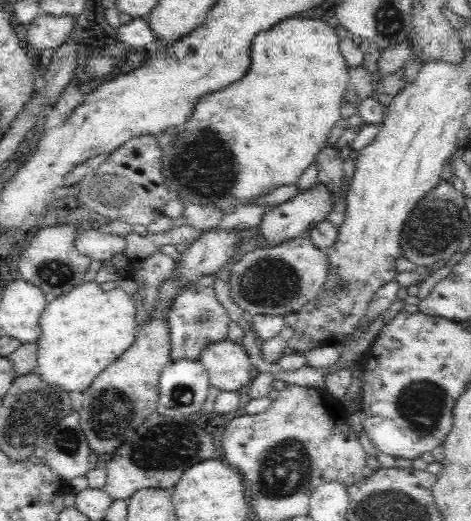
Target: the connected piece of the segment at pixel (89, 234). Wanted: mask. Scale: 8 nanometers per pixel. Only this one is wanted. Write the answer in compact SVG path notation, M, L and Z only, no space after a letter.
M96 229L81 231L76 238L76 247L91 259L109 262L112 256L125 252L128 241L114 233L102 233Z

